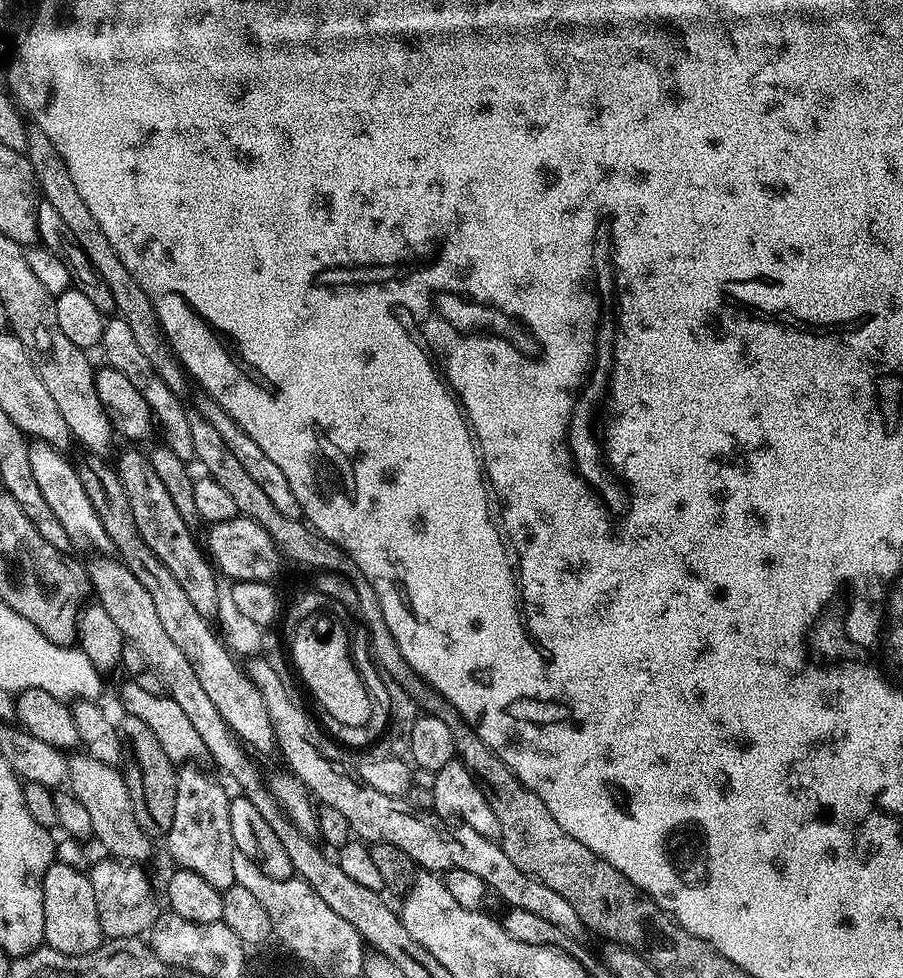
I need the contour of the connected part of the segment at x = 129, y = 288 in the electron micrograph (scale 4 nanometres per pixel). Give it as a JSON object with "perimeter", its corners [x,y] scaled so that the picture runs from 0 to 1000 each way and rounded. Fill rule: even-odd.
{"perimeter":[[[31,127],[31,154],[29,158],[40,179],[40,191],[43,199],[51,207],[55,207],[55,211],[60,211],[60,215],[64,215],[64,219],[72,225],[78,239],[82,239],[83,249],[91,252],[91,260],[95,260],[95,264],[100,264],[100,268],[106,279],[113,284],[113,288],[117,288],[117,292],[122,292],[122,301],[126,301],[126,309],[128,310],[127,322],[137,327],[140,333],[144,333],[144,338],[147,339],[157,362],[162,362],[162,366],[166,370],[169,385],[184,391],[184,395],[196,406],[203,406],[203,401],[207,399],[208,393],[210,394],[210,385],[199,373],[199,367],[193,362],[190,355],[187,354],[175,321],[171,317],[162,297],[157,297],[157,292],[151,287],[148,280],[144,280],[144,276],[140,276],[140,268],[135,268],[135,264],[131,264],[131,256],[126,256],[126,252],[122,252],[122,243],[117,243],[117,239],[113,239],[113,231],[109,231],[109,223],[104,223],[104,219],[100,219],[95,207],[91,207],[91,201],[86,199],[86,193],[82,191],[82,182],[78,182],[78,174],[73,170],[73,166],[69,166],[69,157],[64,157],[60,153],[60,145],[55,145],[55,141],[51,141],[51,136],[41,127]]]}

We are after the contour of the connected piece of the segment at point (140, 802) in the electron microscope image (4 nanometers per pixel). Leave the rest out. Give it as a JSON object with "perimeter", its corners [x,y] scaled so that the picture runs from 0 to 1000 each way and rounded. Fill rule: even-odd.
{"perimeter":[[[141,730],[127,737],[128,749],[137,765],[135,774],[135,792],[144,808],[144,820],[148,824],[148,836],[153,836],[153,845],[169,856],[181,856],[188,849],[188,840],[193,840],[193,816],[195,815],[196,782],[179,767],[175,755],[155,737]]]}

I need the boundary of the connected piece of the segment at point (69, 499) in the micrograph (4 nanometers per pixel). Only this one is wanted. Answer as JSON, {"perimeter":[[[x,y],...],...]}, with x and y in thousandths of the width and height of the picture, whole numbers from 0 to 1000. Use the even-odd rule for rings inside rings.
{"perimeter":[[[44,451],[32,453],[33,476],[35,478],[38,489],[42,492],[42,498],[47,501],[47,509],[51,509],[51,514],[55,521],[64,529],[64,534],[73,541],[73,546],[85,557],[99,556],[102,560],[115,566],[118,561],[125,559],[124,554],[113,536],[113,530],[104,521],[100,509],[95,505],[95,497],[91,497],[89,484],[84,476],[80,476],[70,466],[71,464],[63,458]]]}

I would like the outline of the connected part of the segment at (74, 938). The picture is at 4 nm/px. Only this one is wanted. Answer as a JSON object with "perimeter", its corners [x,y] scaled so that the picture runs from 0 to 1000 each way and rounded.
{"perimeter":[[[59,881],[51,890],[47,902],[47,939],[49,965],[64,971],[64,975],[100,975],[109,971],[117,958],[110,946],[109,922],[96,891],[82,884]]]}

